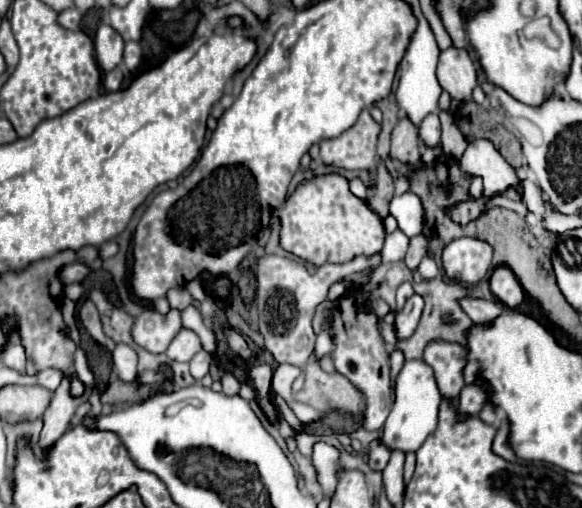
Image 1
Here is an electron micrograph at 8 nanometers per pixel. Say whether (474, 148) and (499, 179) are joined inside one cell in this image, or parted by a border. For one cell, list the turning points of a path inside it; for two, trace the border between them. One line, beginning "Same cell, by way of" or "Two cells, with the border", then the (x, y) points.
Same cell, by way of (484, 163)

